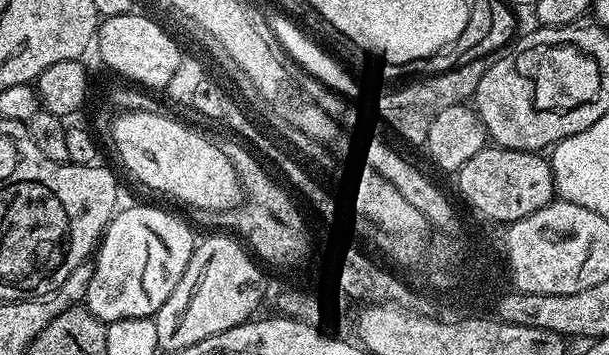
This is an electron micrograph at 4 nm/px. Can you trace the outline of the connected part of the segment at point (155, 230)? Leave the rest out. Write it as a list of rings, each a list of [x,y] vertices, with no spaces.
[[[158,206],[119,209],[106,226],[93,259],[94,275],[92,284],[88,284],[86,309],[107,324],[151,317],[172,296],[172,288],[180,284],[180,276],[188,268],[195,245],[196,237],[189,224]]]

